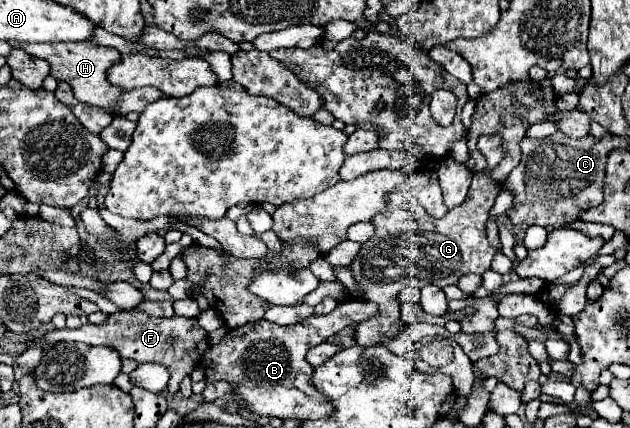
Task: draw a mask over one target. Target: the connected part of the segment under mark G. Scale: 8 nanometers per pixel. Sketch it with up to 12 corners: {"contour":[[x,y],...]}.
{"contour":[[474,174],[464,204],[434,220],[388,194],[350,264],[358,346],[402,332],[406,286],[458,284],[496,254],[486,220],[500,184]]}

